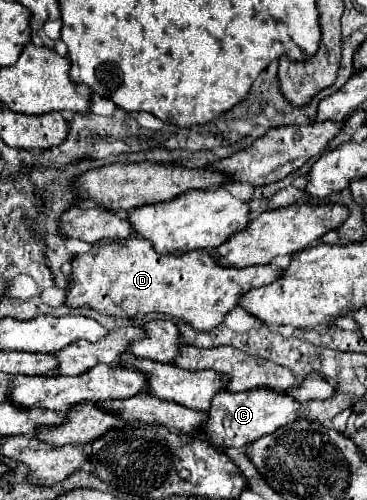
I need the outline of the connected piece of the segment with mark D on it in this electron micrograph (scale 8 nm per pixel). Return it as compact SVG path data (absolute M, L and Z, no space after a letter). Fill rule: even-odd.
M133 236L127 240L101 240L87 254L73 256L71 282L65 306L91 306L109 316L143 316L149 312L167 314L191 324L195 330L211 330L219 326L229 310L249 288L271 284L281 268L271 264L251 268L221 268L203 250L181 256L155 254L151 242Z

